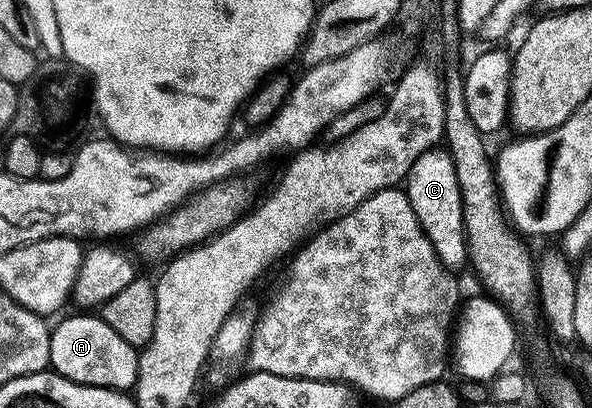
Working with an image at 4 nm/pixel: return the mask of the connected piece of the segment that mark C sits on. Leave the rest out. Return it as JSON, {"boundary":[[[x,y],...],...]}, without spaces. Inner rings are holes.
{"boundary":[[[441,148],[423,154],[408,175],[406,192],[425,235],[446,269],[457,271],[456,269],[464,265],[466,267],[469,262],[469,251],[463,197],[451,154]]]}

